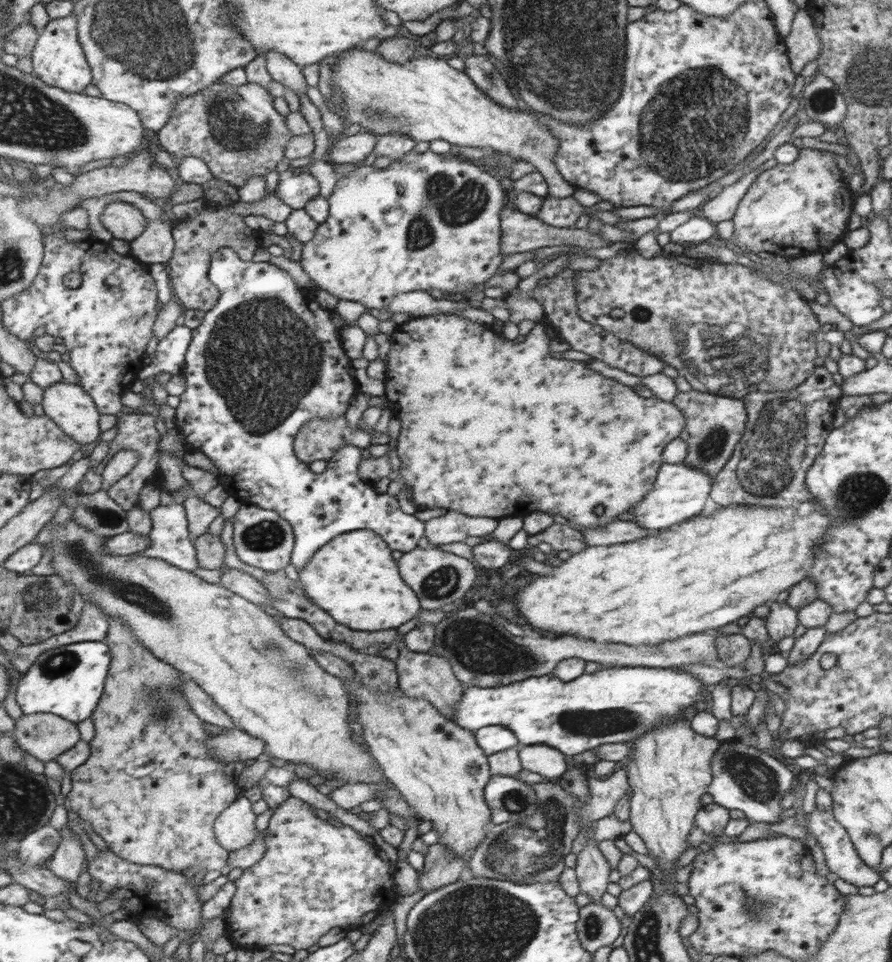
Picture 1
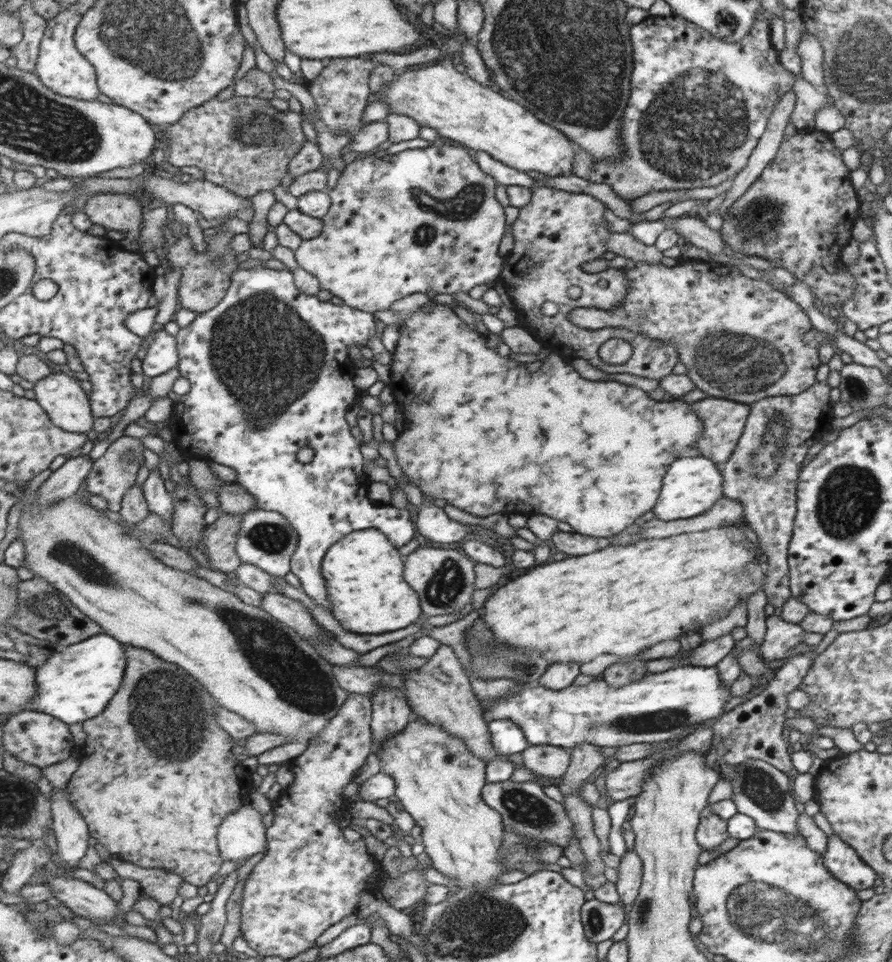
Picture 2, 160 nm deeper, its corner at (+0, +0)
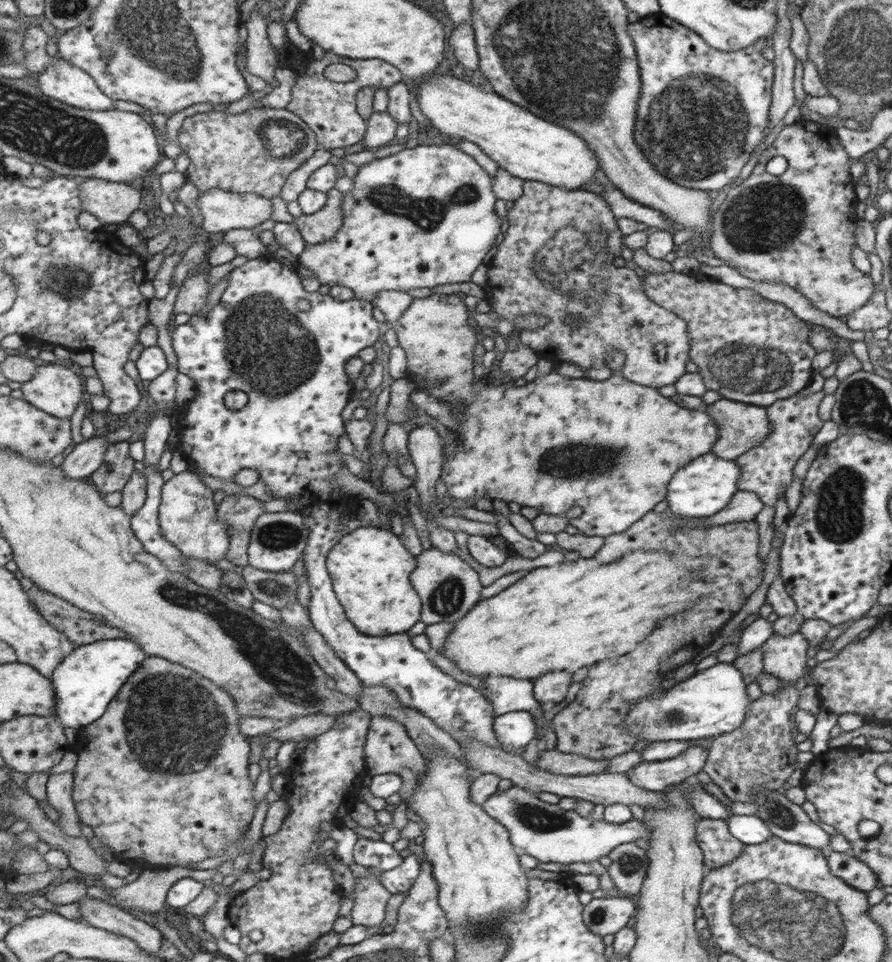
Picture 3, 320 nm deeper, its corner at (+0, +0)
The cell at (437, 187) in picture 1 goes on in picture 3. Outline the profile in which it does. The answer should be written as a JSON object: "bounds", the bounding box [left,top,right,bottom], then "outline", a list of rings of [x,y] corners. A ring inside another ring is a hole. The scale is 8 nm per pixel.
{"bounds":[298,146,502,302],"outline":[[[415,146],[409,150],[401,150],[383,159],[374,159],[362,167],[357,167],[357,174],[353,178],[353,188],[344,196],[344,225],[343,228],[331,240],[317,246],[308,246],[298,258],[299,264],[303,264],[314,273],[322,284],[331,287],[341,285],[351,288],[356,294],[356,298],[365,302],[372,302],[372,296],[381,291],[401,291],[406,292],[410,288],[432,288],[437,284],[453,284],[453,282],[467,282],[471,272],[483,262],[491,242],[499,238],[497,234],[502,232],[501,220],[493,212],[493,202],[495,197],[491,194],[491,184],[489,176],[478,164],[473,162],[473,158],[467,153],[461,152],[456,146]]]}

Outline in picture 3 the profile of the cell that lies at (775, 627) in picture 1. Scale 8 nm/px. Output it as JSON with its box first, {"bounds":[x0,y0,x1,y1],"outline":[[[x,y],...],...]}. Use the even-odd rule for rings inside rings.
{"bounds":[759,632,808,682],"outline":[[[800,632],[787,636],[772,633],[759,648],[763,673],[783,682],[795,682],[807,667],[808,646]]]}

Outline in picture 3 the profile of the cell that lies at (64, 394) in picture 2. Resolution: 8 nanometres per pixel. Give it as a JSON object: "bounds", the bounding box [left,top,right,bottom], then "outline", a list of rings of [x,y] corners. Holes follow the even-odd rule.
{"bounds":[20,364,83,419],"outline":[[[61,364],[39,365],[34,377],[20,388],[31,405],[60,419],[69,419],[83,398],[83,380]]]}

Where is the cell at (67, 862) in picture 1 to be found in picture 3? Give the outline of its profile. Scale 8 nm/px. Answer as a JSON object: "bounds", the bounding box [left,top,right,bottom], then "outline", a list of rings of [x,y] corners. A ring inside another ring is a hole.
{"bounds":[47,771,83,837],"outline":[[[74,771],[52,774],[47,783],[49,803],[61,814],[61,828],[67,835],[83,837],[80,813],[74,801]]]}

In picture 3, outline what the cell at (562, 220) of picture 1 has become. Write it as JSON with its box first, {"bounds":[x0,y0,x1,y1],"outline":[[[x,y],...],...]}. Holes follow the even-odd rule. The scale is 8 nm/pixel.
{"bounds":[478,180,693,389],"outline":[[[531,180],[522,182],[522,192],[504,217],[506,228],[487,265],[484,296],[490,303],[489,312],[497,314],[498,320],[494,325],[478,328],[481,335],[493,339],[500,334],[507,340],[516,316],[537,313],[546,316],[548,321],[541,328],[518,331],[518,341],[546,361],[571,362],[579,366],[583,379],[607,380],[613,376],[613,368],[609,368],[609,352],[613,350],[621,350],[625,355],[620,374],[634,384],[658,389],[673,385],[681,375],[689,372],[689,351],[693,341],[686,322],[649,300],[641,286],[641,278],[633,269],[613,266],[613,260],[620,256],[623,235],[607,201],[589,191],[567,191]],[[580,313],[580,325],[567,323],[569,314]]]}

